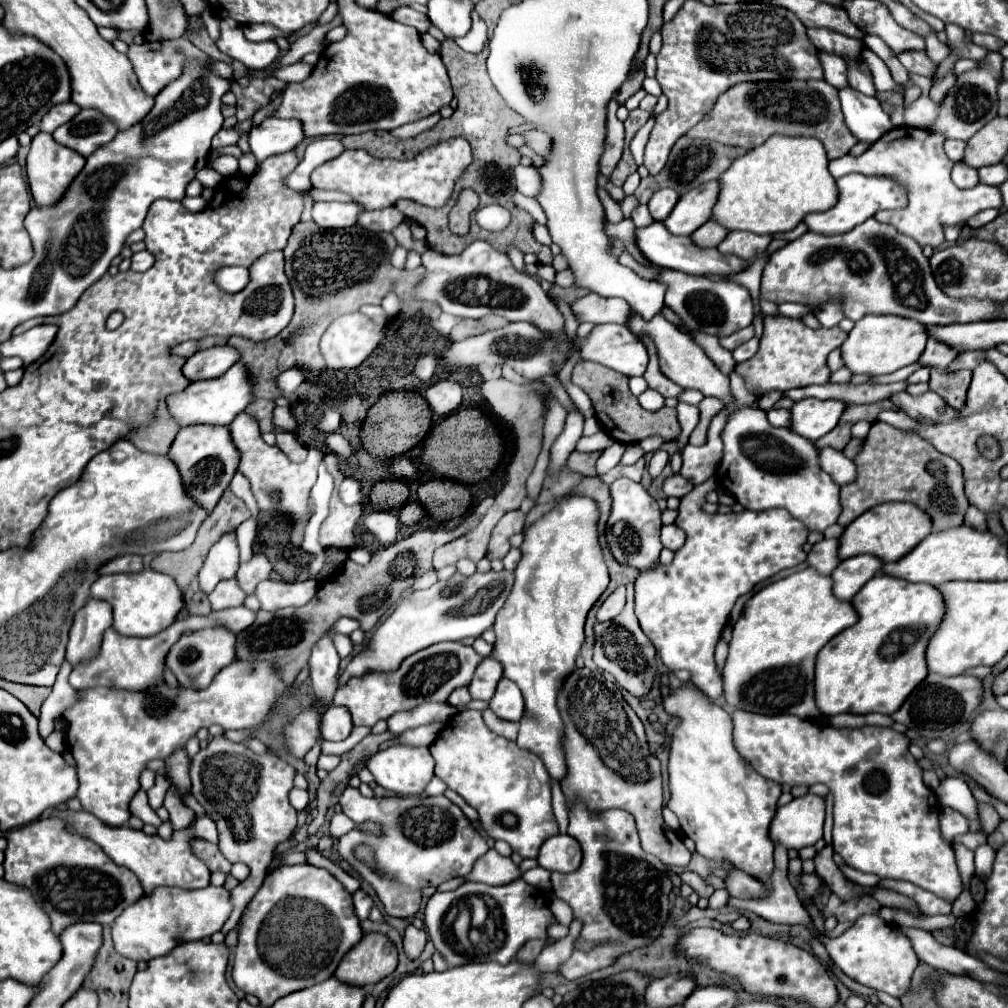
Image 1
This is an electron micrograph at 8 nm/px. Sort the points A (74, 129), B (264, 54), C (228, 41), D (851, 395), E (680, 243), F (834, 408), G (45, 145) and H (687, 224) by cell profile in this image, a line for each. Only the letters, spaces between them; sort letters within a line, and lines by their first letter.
A
B C
D
E
F
G
H

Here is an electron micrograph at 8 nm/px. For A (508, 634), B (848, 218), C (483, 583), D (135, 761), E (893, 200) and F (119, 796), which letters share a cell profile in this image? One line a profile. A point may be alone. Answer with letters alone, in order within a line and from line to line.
A
B E
C
D F

